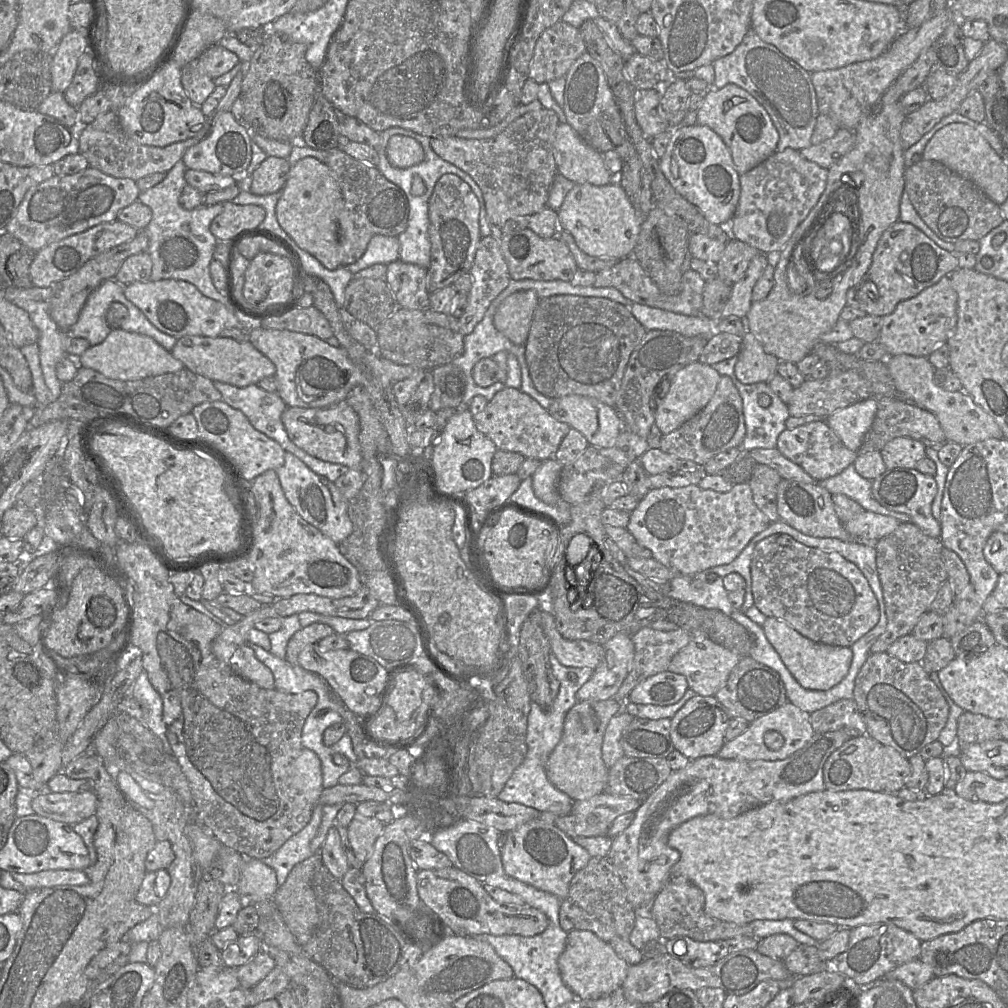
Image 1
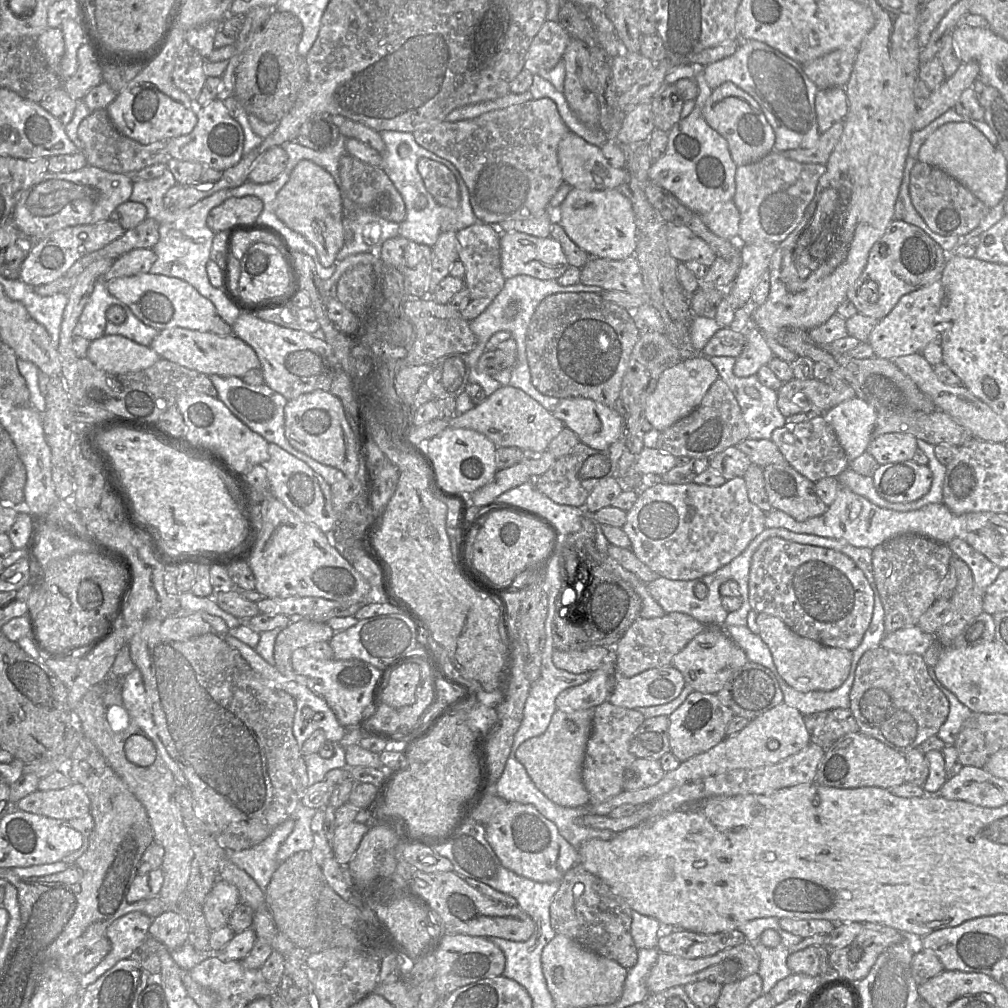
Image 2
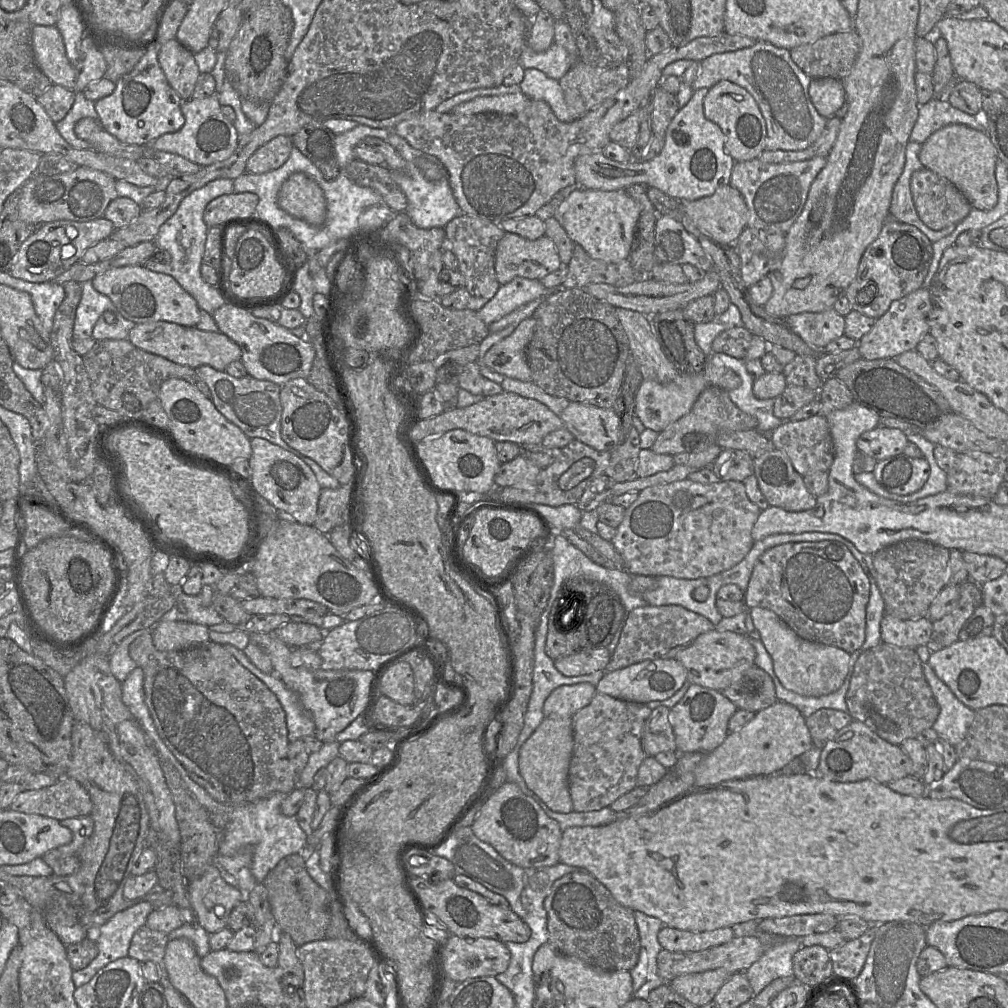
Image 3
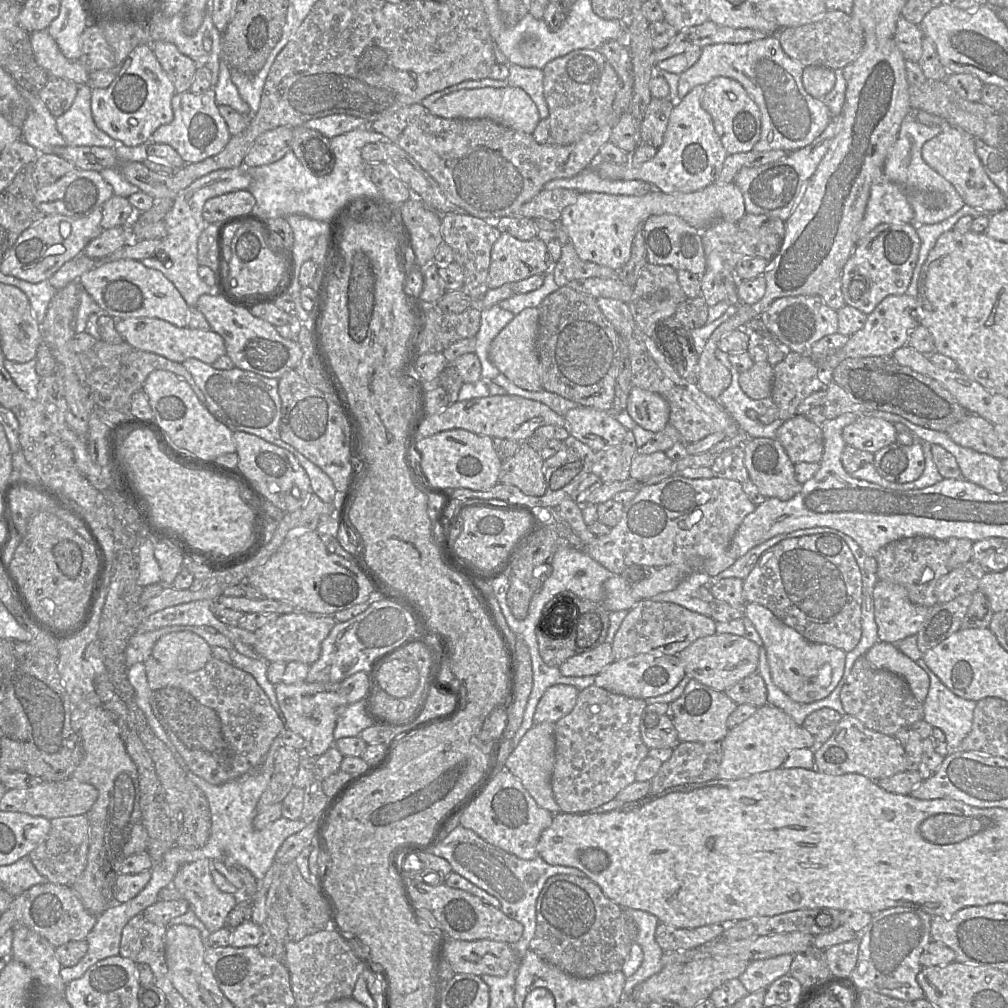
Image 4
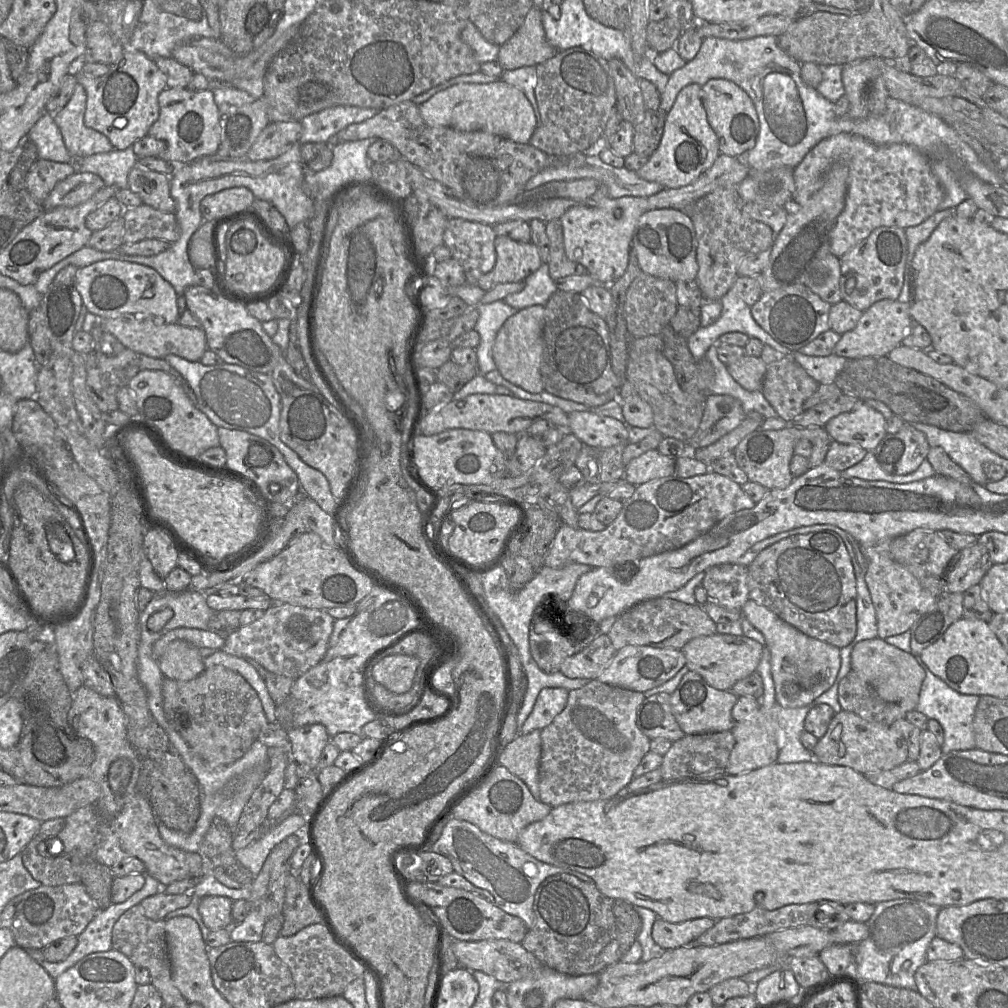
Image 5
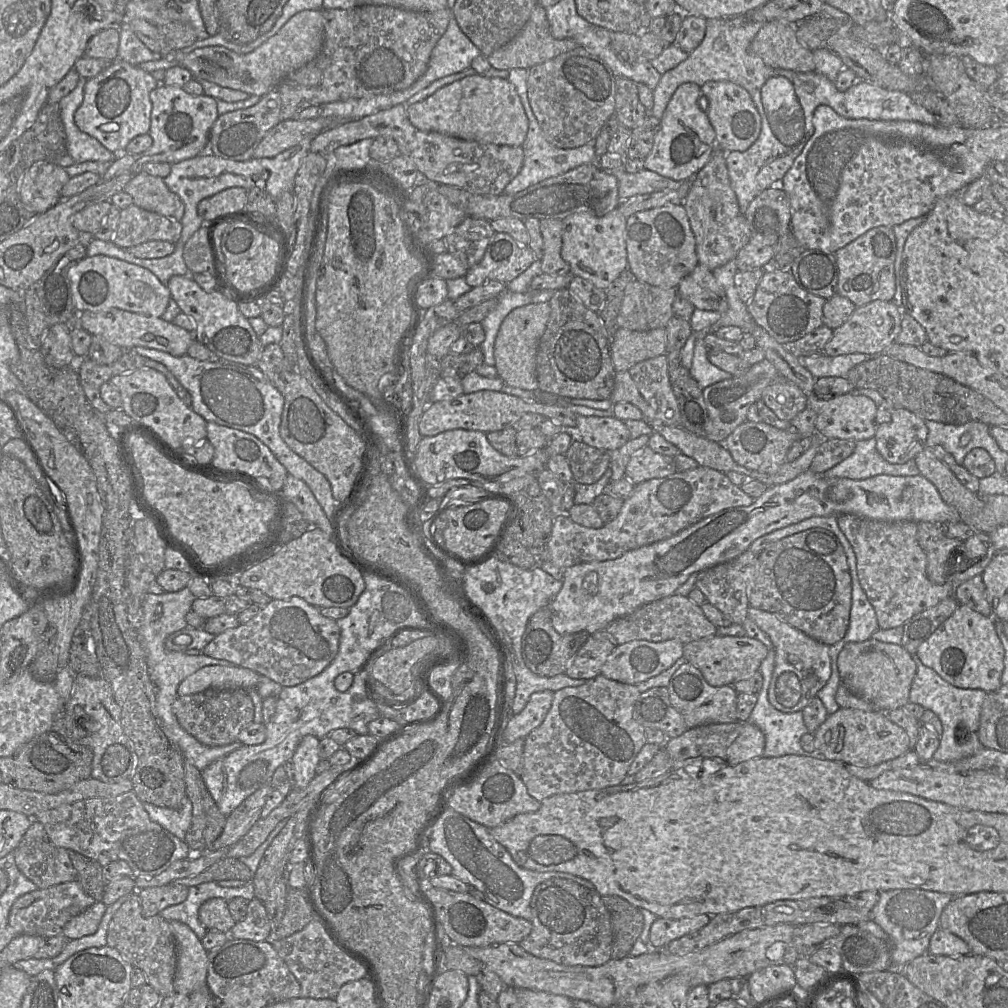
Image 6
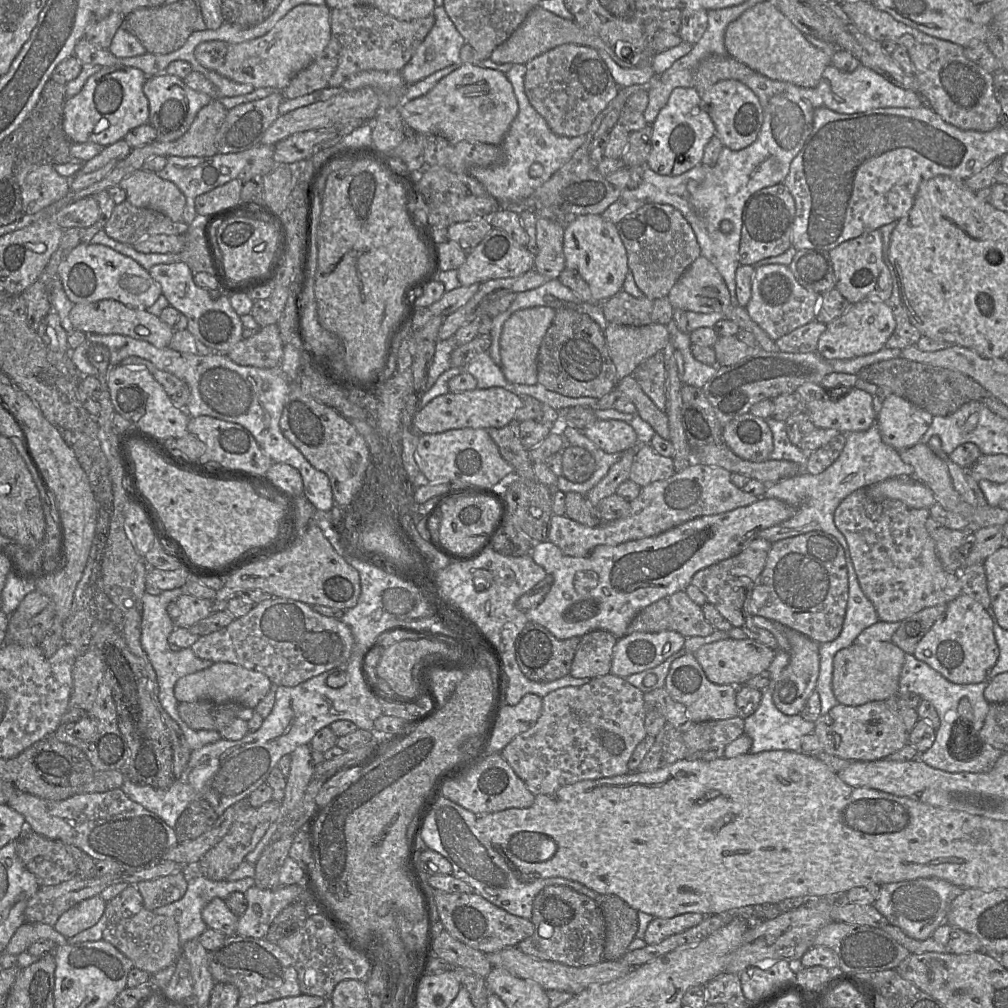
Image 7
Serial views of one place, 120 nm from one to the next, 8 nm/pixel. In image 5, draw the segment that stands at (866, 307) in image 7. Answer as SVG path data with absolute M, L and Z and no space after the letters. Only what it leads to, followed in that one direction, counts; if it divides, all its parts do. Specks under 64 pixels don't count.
M898 299L877 301L867 310L863 311L854 329L841 335L833 354L845 357L848 360L887 356L894 348L901 345L912 321L907 303L902 303Z

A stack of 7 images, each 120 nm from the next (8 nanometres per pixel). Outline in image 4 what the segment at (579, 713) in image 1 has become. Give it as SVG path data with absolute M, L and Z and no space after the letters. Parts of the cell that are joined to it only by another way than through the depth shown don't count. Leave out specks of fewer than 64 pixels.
M542 722L532 726L521 738L519 744L511 752L507 758L505 765L500 768L505 768L517 779L520 780L524 788L528 791L530 796L535 800L537 805L545 810L550 811L552 814L560 813L560 807L554 799L551 779L555 763L555 739L554 739L554 724L551 722Z

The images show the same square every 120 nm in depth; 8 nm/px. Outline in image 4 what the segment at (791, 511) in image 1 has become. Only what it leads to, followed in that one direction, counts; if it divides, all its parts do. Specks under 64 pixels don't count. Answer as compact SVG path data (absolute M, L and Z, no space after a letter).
M776 438L748 439L743 450L750 480L766 498L786 501L800 492L802 484L795 477L795 464Z

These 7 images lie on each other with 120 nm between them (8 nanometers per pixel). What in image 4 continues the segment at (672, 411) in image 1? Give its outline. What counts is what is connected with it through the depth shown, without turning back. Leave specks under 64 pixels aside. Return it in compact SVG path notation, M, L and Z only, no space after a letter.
M632 387L627 412L643 429L657 433L663 430L669 421L669 405L659 394L638 387Z

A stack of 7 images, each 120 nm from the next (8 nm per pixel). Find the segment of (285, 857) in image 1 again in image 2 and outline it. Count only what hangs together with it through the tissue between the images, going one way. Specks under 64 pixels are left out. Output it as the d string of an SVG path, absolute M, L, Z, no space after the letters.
M293 819L285 820L260 844L241 851L228 851L227 860L244 870L265 891L279 865L277 852L294 825Z

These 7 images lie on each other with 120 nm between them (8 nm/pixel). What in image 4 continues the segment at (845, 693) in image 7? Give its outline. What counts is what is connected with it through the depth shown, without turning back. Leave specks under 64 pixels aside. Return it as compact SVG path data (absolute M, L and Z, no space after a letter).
M878 641L864 656L873 667L902 677L913 696L919 702L925 701L930 685L927 673L915 661L903 654L894 643Z

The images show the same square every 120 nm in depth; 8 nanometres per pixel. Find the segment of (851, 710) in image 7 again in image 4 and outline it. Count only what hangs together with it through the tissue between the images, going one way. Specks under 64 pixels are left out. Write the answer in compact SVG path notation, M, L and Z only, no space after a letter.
M844 714L830 738L814 749L814 769L829 775L856 773L877 782L906 771L907 755L894 738L865 727L855 717Z

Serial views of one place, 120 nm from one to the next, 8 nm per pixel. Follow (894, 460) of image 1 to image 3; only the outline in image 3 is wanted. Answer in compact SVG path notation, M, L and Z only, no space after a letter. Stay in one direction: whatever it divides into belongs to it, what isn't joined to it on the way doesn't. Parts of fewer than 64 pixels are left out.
M877 426L861 434L856 446L859 452L880 461L902 454L908 442L906 434L900 429Z

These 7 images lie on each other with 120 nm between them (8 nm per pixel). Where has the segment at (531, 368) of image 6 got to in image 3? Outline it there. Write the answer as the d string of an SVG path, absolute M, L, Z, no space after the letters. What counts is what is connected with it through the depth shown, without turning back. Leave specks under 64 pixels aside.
M533 317L521 321L509 336L488 349L483 358L484 364L505 377L523 382L532 381L526 348L532 338L534 327Z

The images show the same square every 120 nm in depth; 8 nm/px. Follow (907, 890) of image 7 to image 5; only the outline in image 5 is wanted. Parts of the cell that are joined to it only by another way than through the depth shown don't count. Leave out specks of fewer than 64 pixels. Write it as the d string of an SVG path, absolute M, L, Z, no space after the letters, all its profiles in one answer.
M901 898L875 904L868 926L868 936L855 945L851 973L863 984L873 981L917 990L916 970L927 961L927 949L936 936L937 915L942 908L924 901Z

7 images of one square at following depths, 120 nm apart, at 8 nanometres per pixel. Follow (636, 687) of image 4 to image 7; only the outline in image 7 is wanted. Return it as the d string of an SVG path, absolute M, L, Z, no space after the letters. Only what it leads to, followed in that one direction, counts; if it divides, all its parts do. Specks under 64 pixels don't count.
M675 631L636 632L619 638L613 648L610 673L622 678L654 668L684 648L685 637Z

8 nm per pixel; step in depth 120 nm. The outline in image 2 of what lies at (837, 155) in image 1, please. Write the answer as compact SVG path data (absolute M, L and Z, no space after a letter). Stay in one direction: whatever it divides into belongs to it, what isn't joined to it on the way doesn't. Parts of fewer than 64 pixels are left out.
M843 121L835 122L827 131L820 134L816 143L810 148L798 148L783 151L782 154L800 163L826 165L831 152L843 132Z

